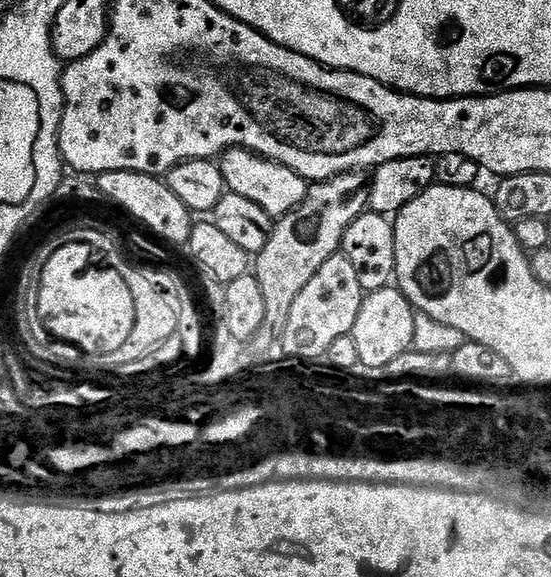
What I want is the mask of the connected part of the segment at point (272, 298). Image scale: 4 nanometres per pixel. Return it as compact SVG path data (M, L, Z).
M358 170L339 174L325 182L313 182L308 187L304 203L273 225L270 244L266 244L266 248L254 258L254 273L262 288L262 297L266 299L265 335L283 335L284 325L290 320L290 307L298 292L310 284L318 268L322 268L330 256L341 253L346 228L369 209L369 187L369 175Z

